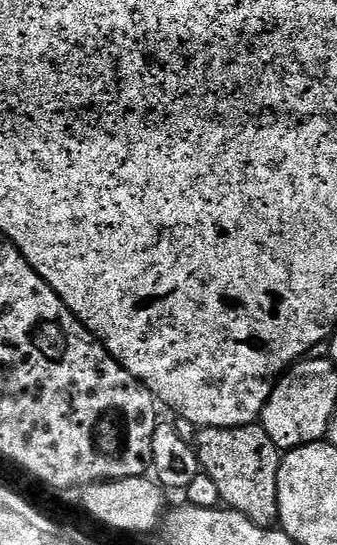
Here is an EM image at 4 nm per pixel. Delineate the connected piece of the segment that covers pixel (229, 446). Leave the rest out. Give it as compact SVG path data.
M261 424L231 429L212 427L197 430L198 464L216 483L222 505L235 509L252 523L269 529L278 525L278 463L280 451Z

